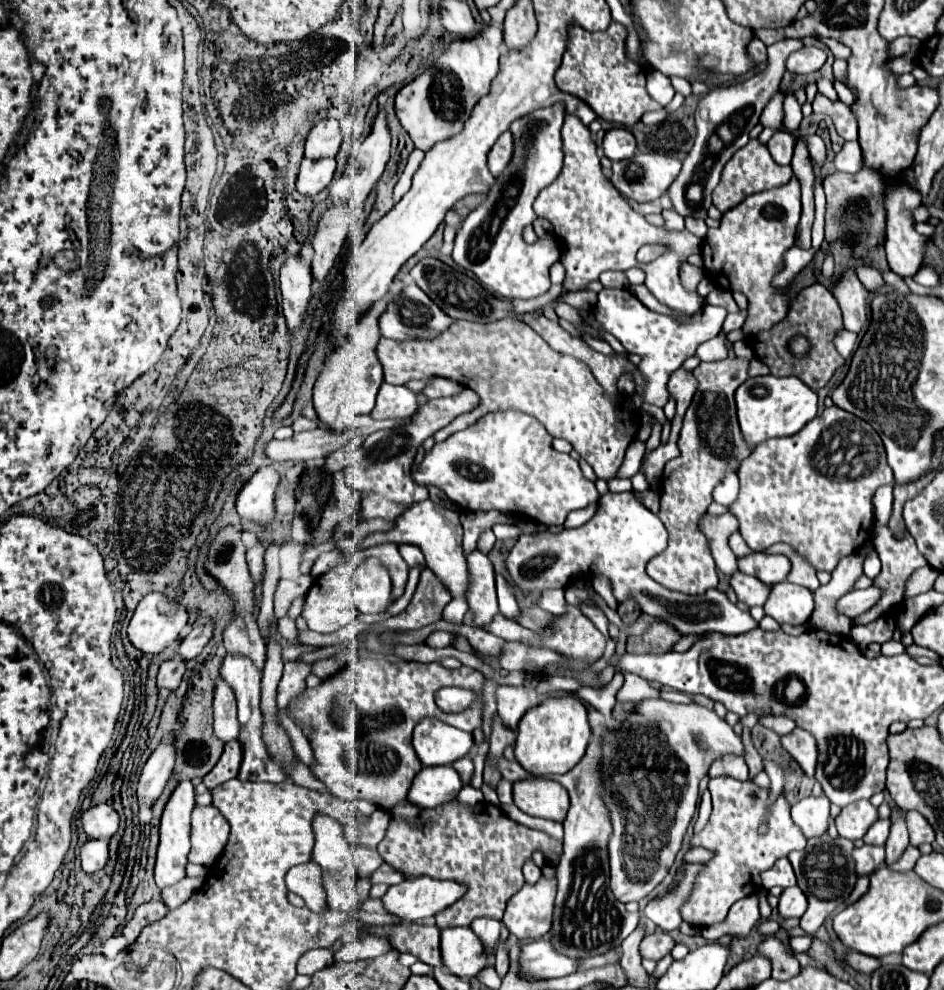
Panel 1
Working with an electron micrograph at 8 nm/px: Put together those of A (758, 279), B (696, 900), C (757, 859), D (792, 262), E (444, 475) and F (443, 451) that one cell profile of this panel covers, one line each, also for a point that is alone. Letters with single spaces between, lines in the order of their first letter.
A
B C
D
E F

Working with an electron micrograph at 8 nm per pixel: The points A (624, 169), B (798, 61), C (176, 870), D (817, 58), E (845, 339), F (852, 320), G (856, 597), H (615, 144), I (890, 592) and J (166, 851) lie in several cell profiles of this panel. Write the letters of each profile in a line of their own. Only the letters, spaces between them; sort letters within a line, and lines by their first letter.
A
B D
C J
E
F
G
H
I

